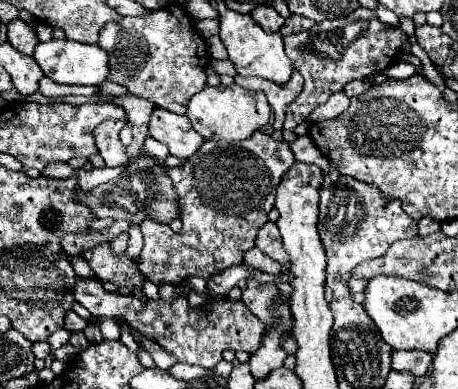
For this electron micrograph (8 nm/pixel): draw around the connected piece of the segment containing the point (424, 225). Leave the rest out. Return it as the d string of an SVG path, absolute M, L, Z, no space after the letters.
M421 219L418 221L418 234L421 236L431 235L435 231L441 231L441 223L435 223L431 219Z

